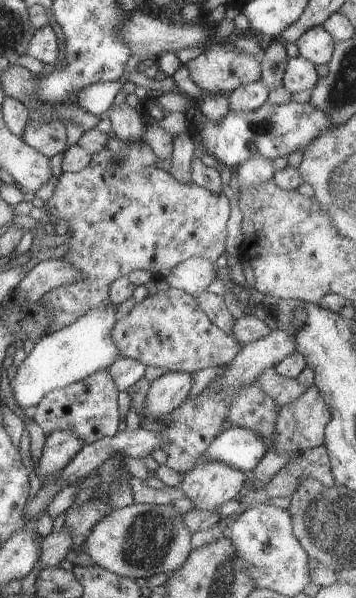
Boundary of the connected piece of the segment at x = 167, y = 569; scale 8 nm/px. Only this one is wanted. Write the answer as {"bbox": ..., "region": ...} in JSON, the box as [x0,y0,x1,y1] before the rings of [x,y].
{"bbox":[81,504,193,580],"region":[[[132,504],[125,508],[114,509],[105,519],[101,519],[87,535],[81,551],[89,555],[94,566],[99,566],[119,576],[133,580],[147,579],[159,573],[174,573],[185,564],[193,547],[192,533],[183,523],[183,514],[173,505]]]}

